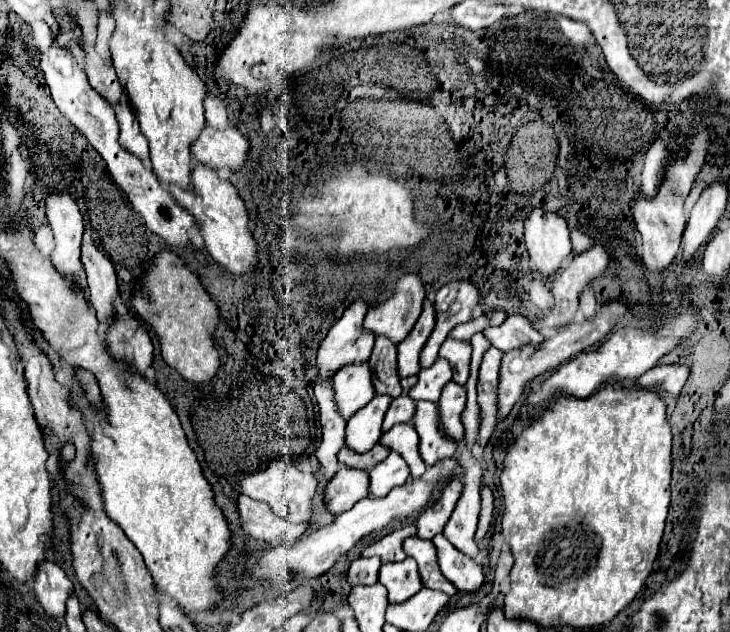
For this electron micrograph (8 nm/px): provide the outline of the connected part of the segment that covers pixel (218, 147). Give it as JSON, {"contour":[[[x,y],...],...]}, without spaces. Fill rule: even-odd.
{"contour":[[[206,127],[198,143],[192,145],[192,155],[198,163],[212,169],[226,167],[230,171],[240,171],[246,165],[248,151],[250,141],[234,127],[228,127],[224,131],[214,131],[212,127]]]}

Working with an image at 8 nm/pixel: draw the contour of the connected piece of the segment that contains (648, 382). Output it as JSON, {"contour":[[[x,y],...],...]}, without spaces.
{"contour":[[[656,365],[640,379],[636,381],[638,389],[656,389],[656,391],[666,391],[674,397],[678,397],[682,385],[688,379],[688,367],[686,365]]]}

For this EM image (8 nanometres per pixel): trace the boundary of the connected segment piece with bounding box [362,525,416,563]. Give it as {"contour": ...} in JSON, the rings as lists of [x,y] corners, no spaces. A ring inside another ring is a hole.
{"contour":[[[406,525],[406,527],[400,527],[392,533],[388,533],[386,537],[382,537],[380,541],[376,541],[374,545],[366,547],[362,551],[362,557],[372,557],[372,555],[378,555],[384,563],[386,561],[404,561],[406,553],[402,549],[402,541],[410,535],[416,535],[416,525]]]}

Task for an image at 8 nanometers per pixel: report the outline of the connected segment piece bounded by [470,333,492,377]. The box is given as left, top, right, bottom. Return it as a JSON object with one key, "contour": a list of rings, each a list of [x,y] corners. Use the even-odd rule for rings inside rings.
{"contour":[[[476,333],[472,339],[470,339],[470,345],[472,345],[472,361],[470,361],[470,377],[478,377],[478,369],[480,369],[480,363],[482,363],[482,357],[484,353],[490,349],[490,341],[486,339],[486,335],[482,333]]]}

